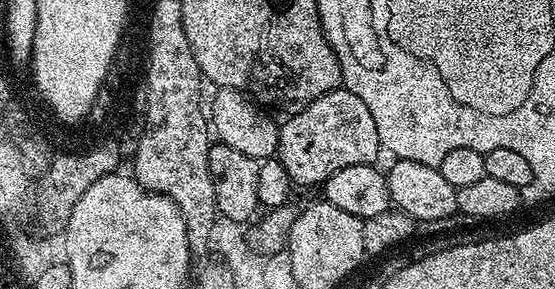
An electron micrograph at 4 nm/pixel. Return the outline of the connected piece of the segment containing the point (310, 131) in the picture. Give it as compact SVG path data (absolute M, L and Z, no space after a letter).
M338 89L311 101L307 109L296 111L293 115L288 116L280 124L278 133L278 147L275 154L276 159L291 173L294 184L298 188L313 187L324 184L339 169L347 169L351 165L363 165L364 163L376 164L377 154L382 154L383 148L379 141L379 129L375 129L375 117L371 117L371 109L355 97L355 93Z

